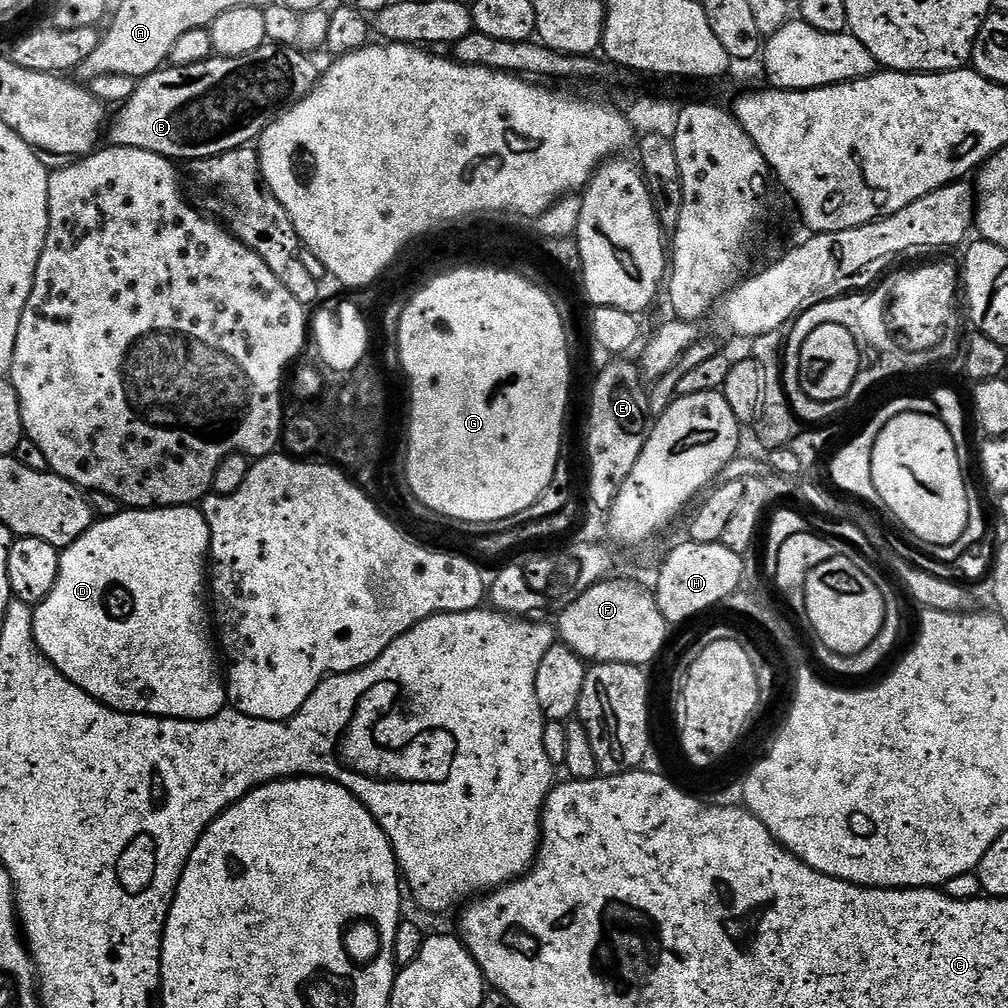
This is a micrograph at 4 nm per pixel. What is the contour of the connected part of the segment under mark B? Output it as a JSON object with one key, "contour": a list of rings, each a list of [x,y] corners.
{"contour":[[[264,43],[258,50],[245,56],[211,56],[206,62],[192,66],[165,66],[137,83],[134,94],[111,117],[106,128],[113,145],[118,148],[146,150],[173,162],[187,162],[226,154],[259,141],[269,124],[285,108],[297,104],[312,91],[318,79],[315,59],[309,58],[295,46]]]}

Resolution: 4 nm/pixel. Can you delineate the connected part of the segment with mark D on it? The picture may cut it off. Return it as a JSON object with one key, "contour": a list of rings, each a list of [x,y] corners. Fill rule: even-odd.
{"contour":[[[196,506],[171,508],[137,508],[121,510],[114,518],[100,518],[88,527],[68,548],[60,552],[58,578],[41,604],[32,613],[34,638],[45,658],[74,686],[86,690],[90,698],[102,702],[115,712],[133,712],[139,716],[168,716],[171,720],[212,720],[225,711],[228,690],[222,668],[216,665],[218,648],[214,643],[214,628],[210,623],[210,608],[206,603],[206,569],[210,564],[210,530],[203,511]]]}

